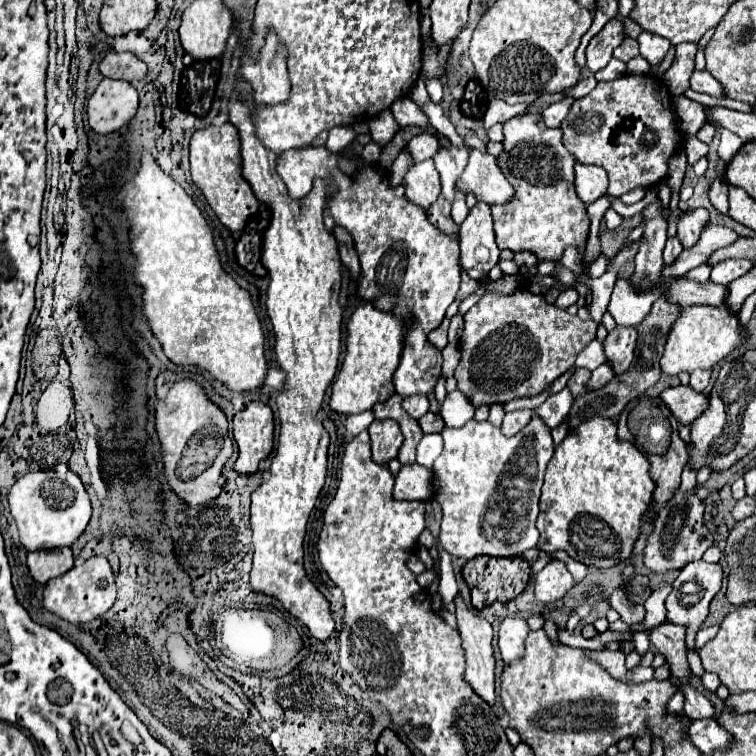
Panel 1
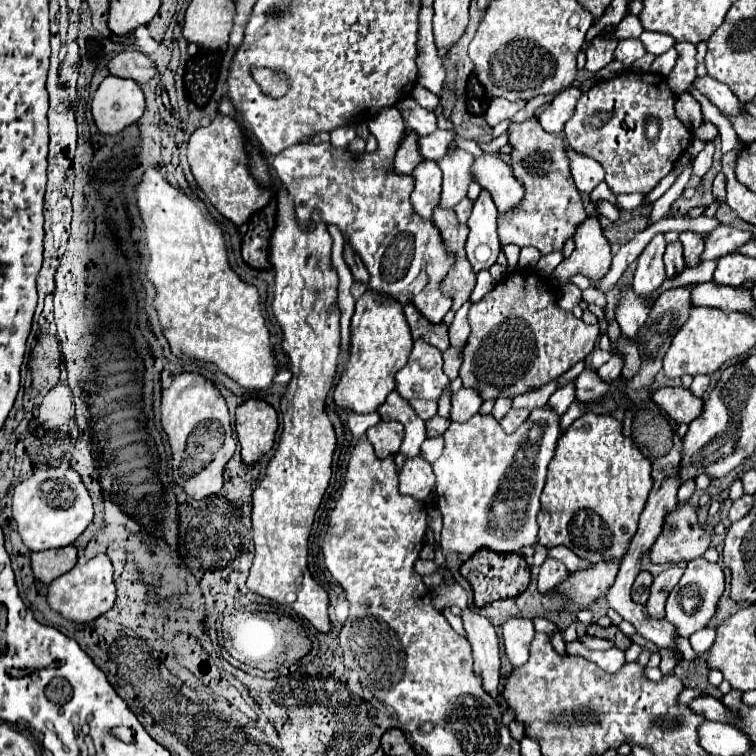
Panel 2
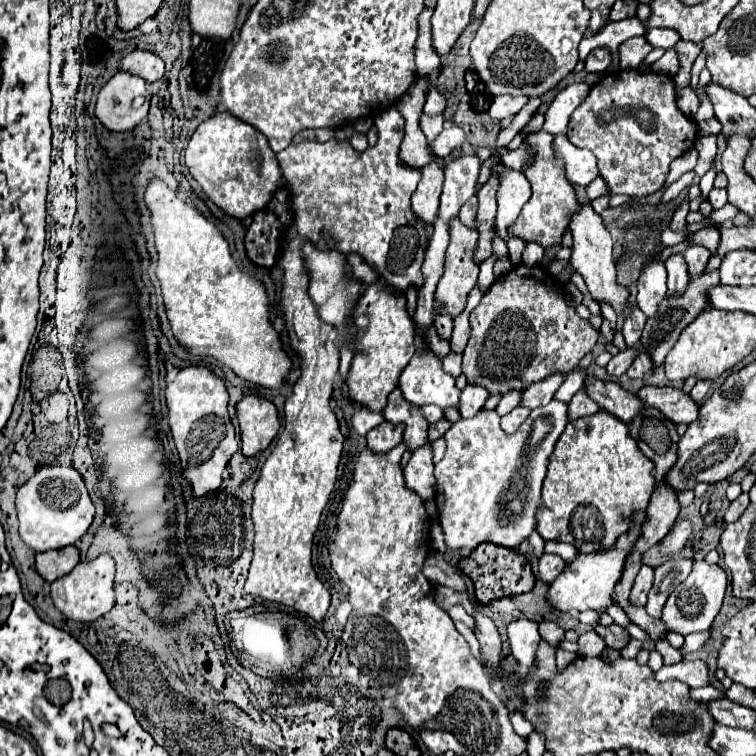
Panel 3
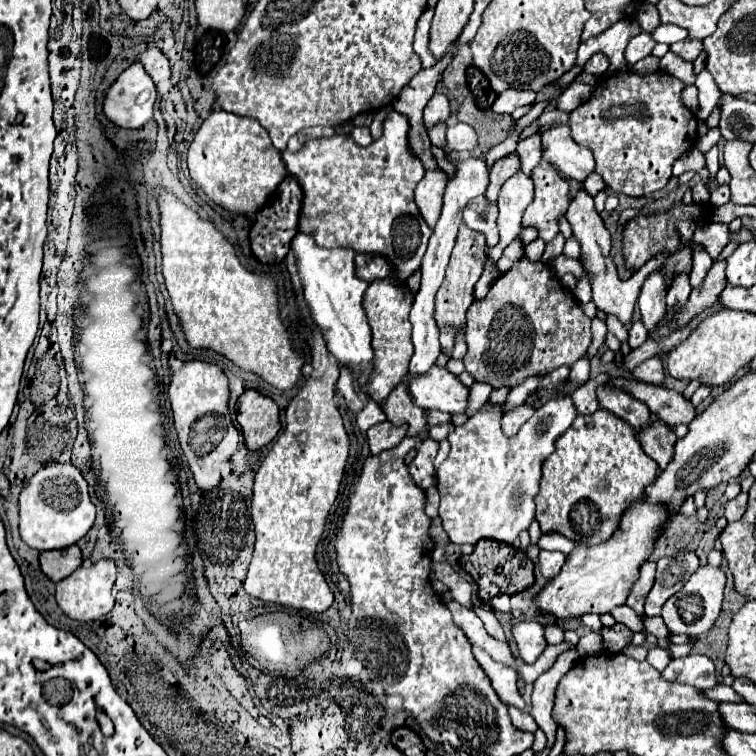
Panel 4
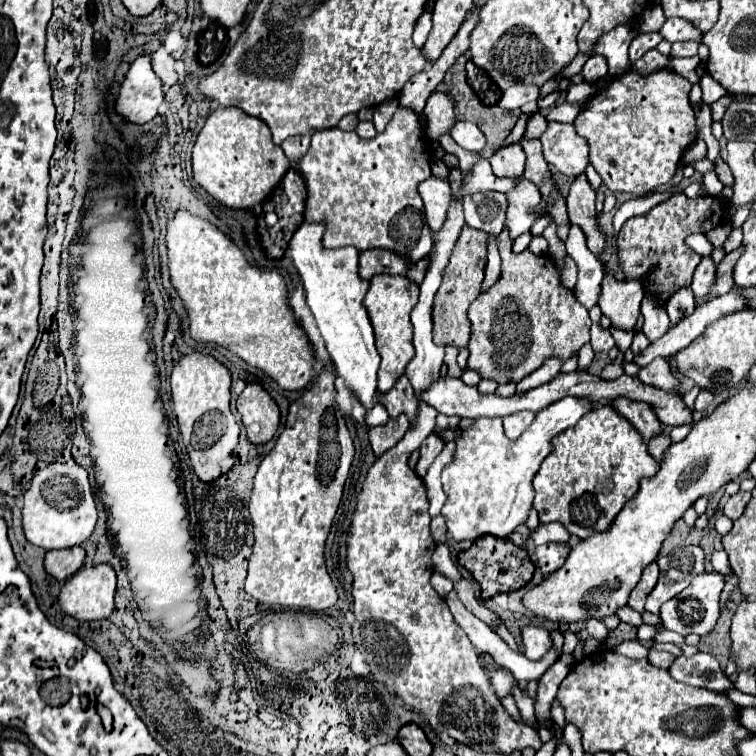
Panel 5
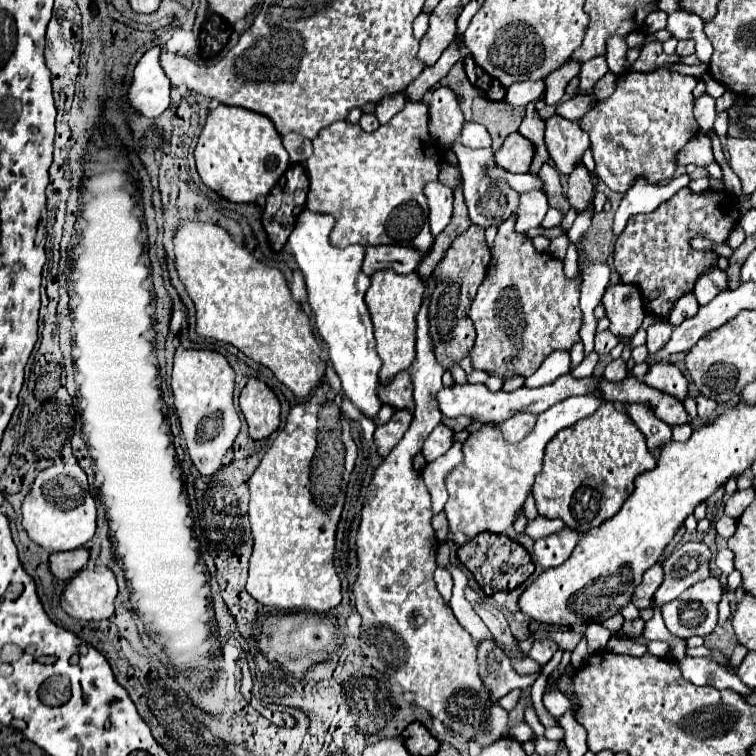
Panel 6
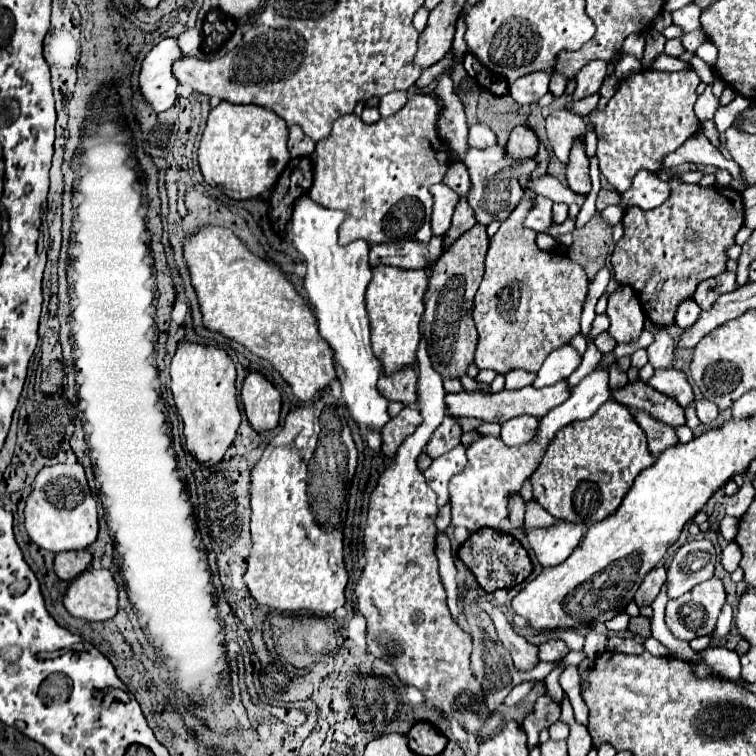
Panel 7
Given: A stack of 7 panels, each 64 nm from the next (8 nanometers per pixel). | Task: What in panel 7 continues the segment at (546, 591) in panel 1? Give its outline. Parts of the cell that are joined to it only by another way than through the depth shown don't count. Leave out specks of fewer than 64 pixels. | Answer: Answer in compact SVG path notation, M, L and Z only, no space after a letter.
M560 522L554 528L528 532L528 542L532 550L536 552L538 562L544 568L548 568L548 566L562 564L572 554L572 550L578 546L582 534L584 534L582 524Z

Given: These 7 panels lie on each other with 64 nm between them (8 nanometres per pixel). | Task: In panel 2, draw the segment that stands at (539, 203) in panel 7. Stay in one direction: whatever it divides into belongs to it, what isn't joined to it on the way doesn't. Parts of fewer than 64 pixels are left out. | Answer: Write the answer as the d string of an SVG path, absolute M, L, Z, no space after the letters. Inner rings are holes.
M482 154L482 156L474 158L472 182L480 184L482 190L490 192L500 214L518 206L524 196L524 188L512 176L510 166L494 154ZM482 270L477 274L476 286L470 295L472 303L480 301L495 286L495 280L491 276L489 270Z

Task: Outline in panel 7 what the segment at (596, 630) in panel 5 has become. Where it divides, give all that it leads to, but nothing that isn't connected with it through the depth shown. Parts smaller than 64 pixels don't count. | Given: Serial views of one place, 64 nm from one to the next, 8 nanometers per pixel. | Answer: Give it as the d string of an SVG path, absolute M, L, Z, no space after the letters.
M590 630L586 636L586 644L584 644L584 652L590 660L594 660L596 656L600 656L606 650L606 634L598 634L596 630Z

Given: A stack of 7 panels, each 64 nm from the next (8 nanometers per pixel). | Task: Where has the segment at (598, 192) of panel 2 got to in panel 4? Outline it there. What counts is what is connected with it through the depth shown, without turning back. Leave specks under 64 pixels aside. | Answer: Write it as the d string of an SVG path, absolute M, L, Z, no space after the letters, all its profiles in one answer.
M596 172L590 174L583 184L586 191L593 198L598 194L598 192L605 188L605 183L602 177L598 175Z

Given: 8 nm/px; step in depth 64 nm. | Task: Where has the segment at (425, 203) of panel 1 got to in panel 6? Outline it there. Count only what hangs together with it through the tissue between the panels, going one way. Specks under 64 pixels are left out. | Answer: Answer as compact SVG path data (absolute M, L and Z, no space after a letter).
M436 180L424 186L424 196L428 198L428 208L430 208L428 220L432 236L438 236L452 218L452 188Z

